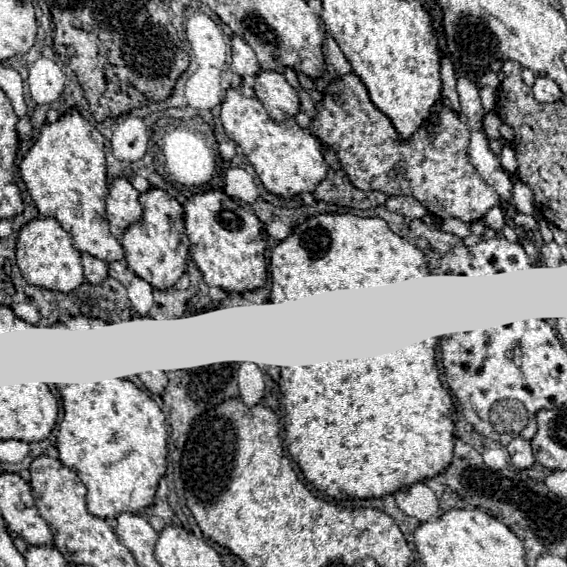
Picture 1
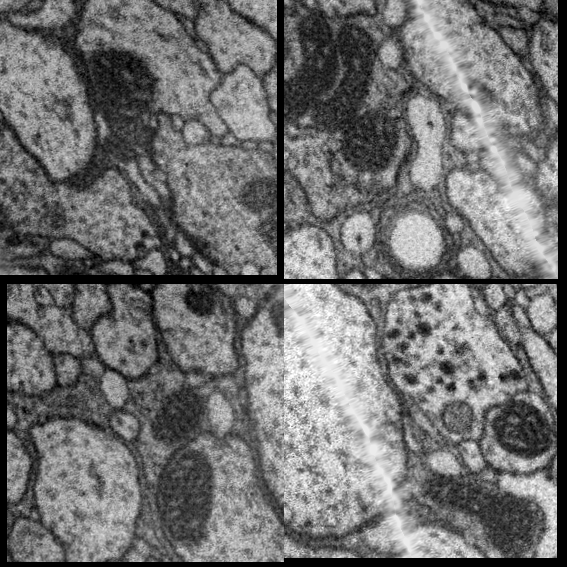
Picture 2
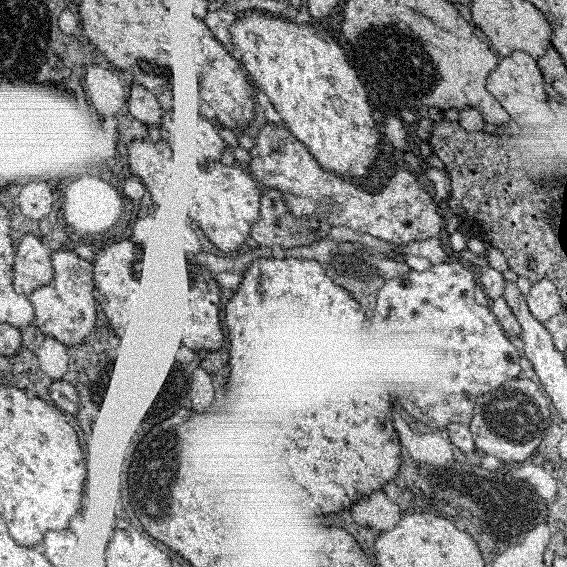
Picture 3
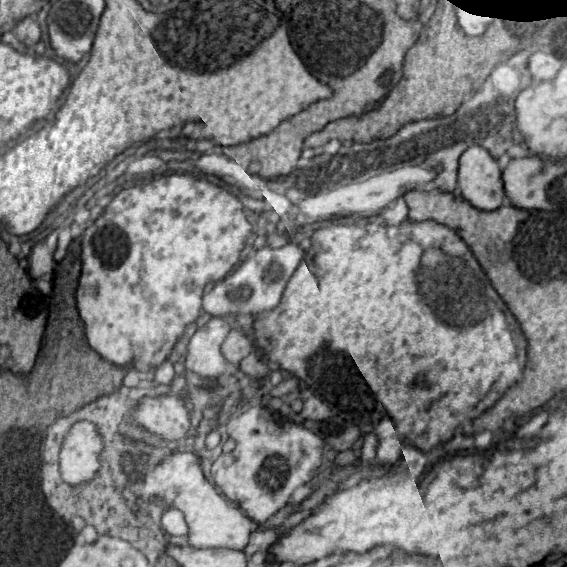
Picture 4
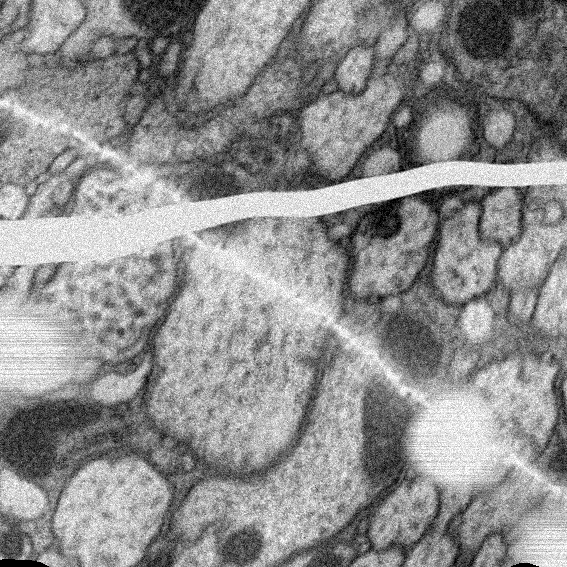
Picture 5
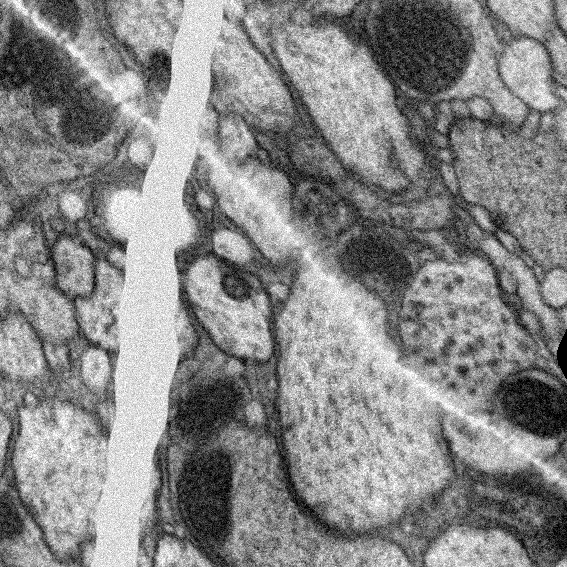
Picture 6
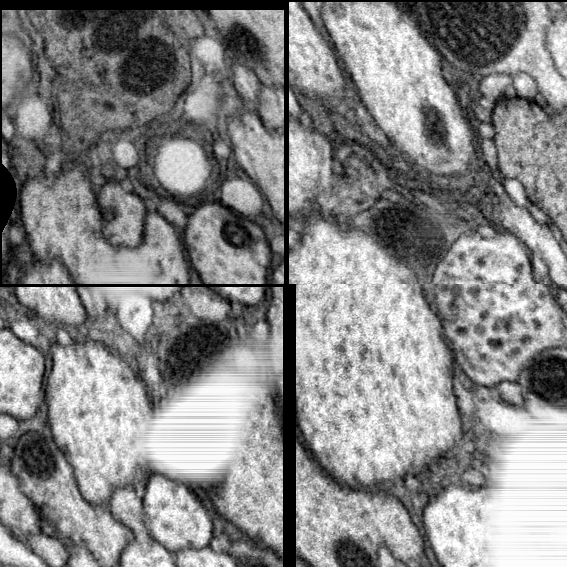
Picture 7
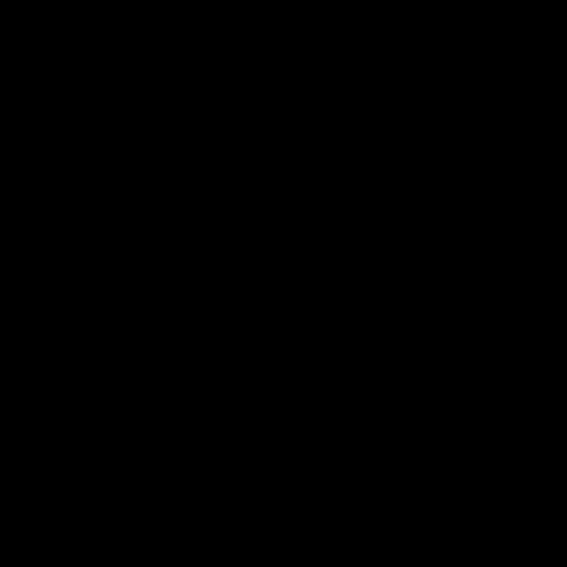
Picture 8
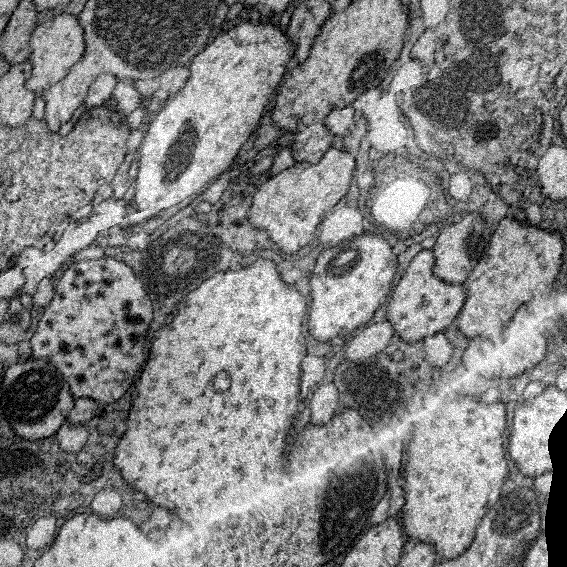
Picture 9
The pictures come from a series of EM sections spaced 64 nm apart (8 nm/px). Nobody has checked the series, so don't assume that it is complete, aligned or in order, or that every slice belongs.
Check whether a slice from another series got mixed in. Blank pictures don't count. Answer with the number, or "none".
4

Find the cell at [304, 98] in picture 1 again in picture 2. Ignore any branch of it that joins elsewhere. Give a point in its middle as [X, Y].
[528, 165]

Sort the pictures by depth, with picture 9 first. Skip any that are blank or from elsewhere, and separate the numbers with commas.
9, 7, 6, 5, 3, 2, 1

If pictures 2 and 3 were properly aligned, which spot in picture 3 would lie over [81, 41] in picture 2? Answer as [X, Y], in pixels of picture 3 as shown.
[353, 27]

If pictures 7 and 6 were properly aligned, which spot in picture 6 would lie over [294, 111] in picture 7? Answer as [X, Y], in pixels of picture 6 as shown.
[253, 152]

